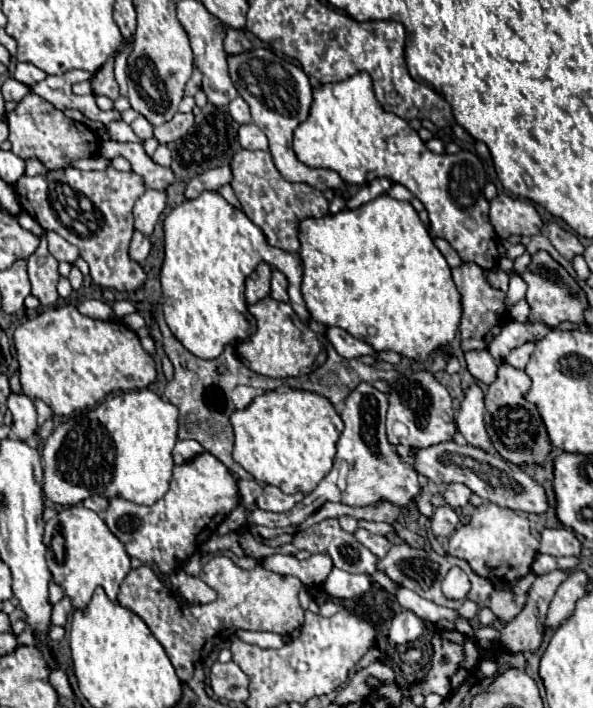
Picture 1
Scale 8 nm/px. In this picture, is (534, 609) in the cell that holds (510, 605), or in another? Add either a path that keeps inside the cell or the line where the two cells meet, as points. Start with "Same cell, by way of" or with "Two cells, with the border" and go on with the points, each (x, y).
Two cells, with the border (500, 627), (506, 626), (520, 613), (526, 604), (527, 595)

